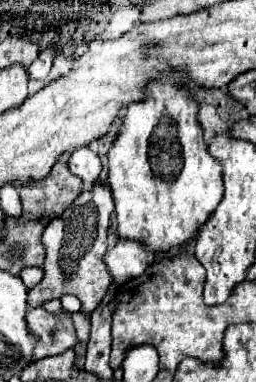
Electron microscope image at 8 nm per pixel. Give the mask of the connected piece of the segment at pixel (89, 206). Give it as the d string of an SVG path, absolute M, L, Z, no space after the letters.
M93 184L91 190L85 190L71 206L71 212L65 210L61 218L49 222L43 232L43 244L47 250L45 256L45 274L43 280L29 290L29 306L41 306L51 298L59 298L63 294L75 294L81 300L81 312L89 318L97 308L107 288L111 286L111 276L103 262L103 256L109 248L107 244L107 228L113 212L113 194L107 184Z

